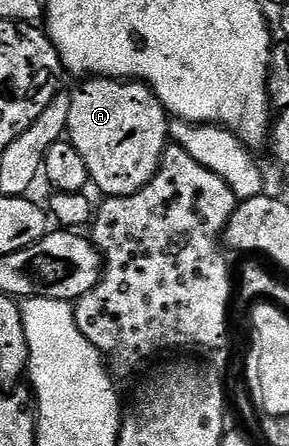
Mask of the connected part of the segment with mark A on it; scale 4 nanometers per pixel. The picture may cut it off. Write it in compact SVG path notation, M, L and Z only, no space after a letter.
M95 76L81 82L84 83L70 94L67 141L86 160L91 185L97 186L101 195L130 196L158 172L170 142L170 115L143 82Z

